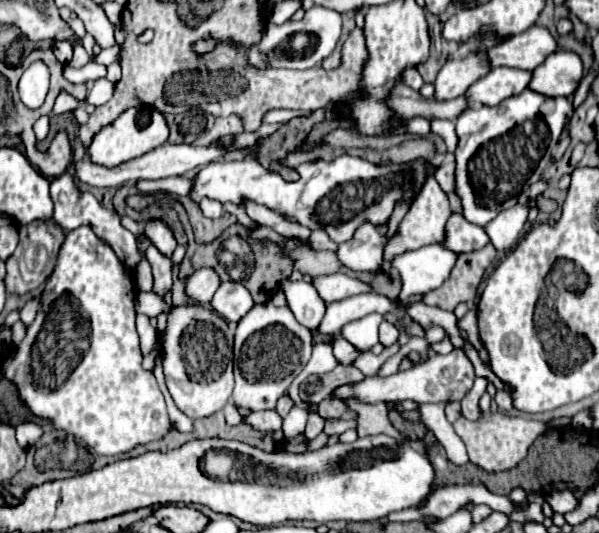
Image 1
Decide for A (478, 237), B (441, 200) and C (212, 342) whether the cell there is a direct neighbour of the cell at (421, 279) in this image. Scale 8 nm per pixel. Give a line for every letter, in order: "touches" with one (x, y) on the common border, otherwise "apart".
A: touches (447, 249)
B: touches (422, 245)
C: apart

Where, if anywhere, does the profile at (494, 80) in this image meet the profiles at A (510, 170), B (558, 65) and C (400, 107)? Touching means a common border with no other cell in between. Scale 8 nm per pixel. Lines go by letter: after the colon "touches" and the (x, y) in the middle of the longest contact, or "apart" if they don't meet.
A: touches (500, 101)
B: touches (531, 79)
C: touches (465, 101)

